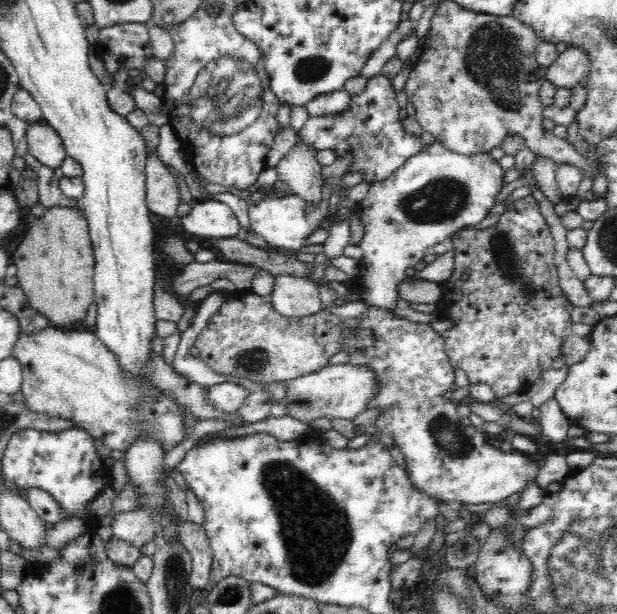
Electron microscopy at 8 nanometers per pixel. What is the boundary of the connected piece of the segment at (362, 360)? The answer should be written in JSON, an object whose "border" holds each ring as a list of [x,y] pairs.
{"border":[[[368,307],[368,311],[358,320],[358,332],[355,336],[346,334],[343,350],[351,355],[351,363],[368,366],[374,370],[379,390],[368,408],[382,406],[383,413],[376,421],[374,429],[386,439],[399,446],[403,452],[405,475],[412,486],[435,503],[459,505],[480,505],[498,503],[516,492],[522,492],[531,478],[538,475],[537,466],[531,458],[516,450],[503,451],[489,443],[487,432],[478,431],[473,426],[464,426],[455,411],[452,400],[443,399],[441,393],[449,390],[453,384],[454,368],[445,353],[441,335],[435,333],[427,324],[413,323],[398,318],[396,311]]]}

